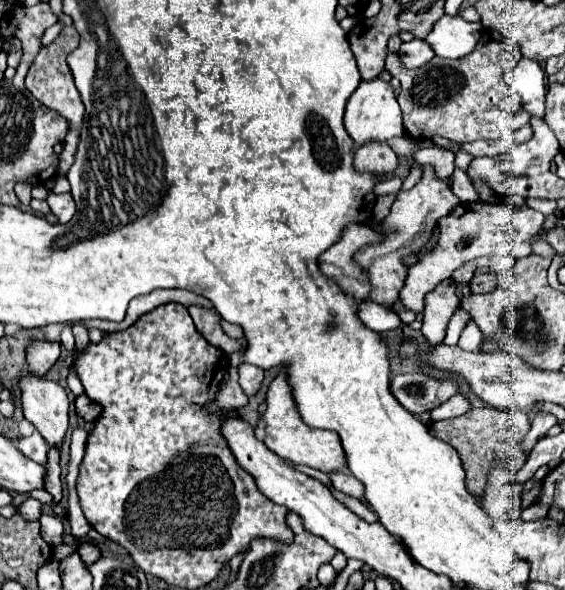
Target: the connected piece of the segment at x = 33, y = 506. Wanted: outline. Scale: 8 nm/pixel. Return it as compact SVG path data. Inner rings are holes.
M27 497L27 499L17 507L17 511L21 511L21 515L25 515L25 521L39 521L41 509L43 509L43 503L41 503L41 501L35 501L33 497Z

